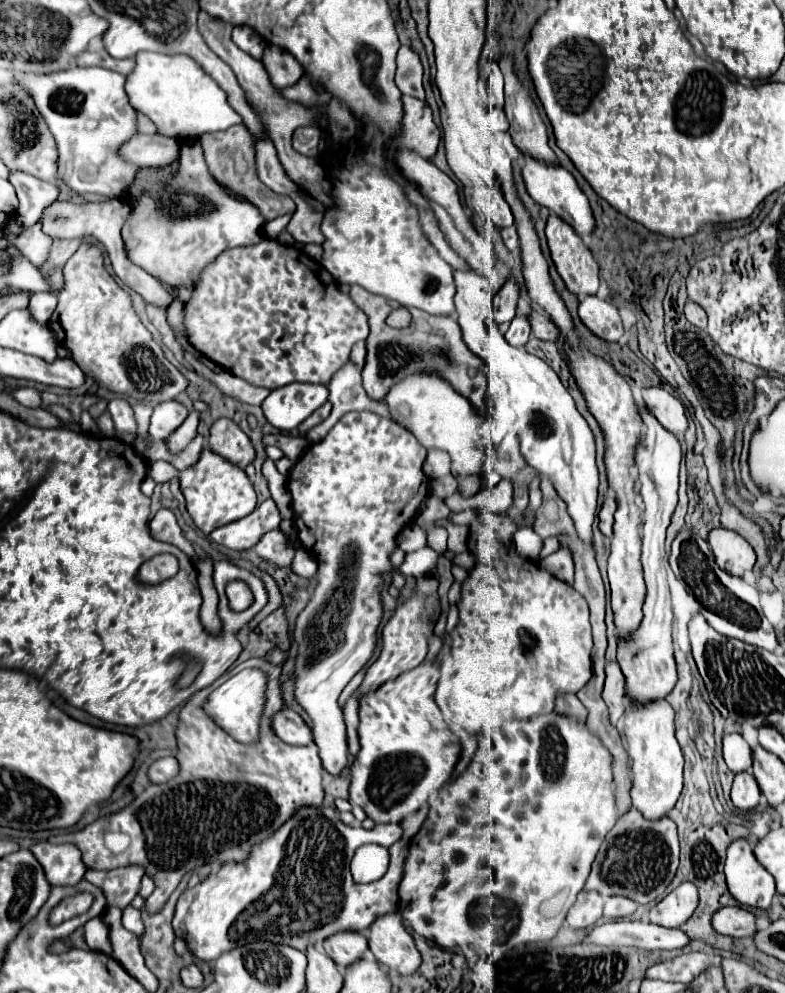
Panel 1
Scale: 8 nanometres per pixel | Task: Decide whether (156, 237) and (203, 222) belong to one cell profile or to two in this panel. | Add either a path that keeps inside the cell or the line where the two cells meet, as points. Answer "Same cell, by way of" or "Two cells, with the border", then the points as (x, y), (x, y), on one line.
Same cell, by way of (179, 240)

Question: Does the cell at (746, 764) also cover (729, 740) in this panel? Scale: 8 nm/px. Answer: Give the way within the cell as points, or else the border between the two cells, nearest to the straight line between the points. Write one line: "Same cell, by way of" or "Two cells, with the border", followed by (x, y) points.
Same cell, by way of (738, 752)

